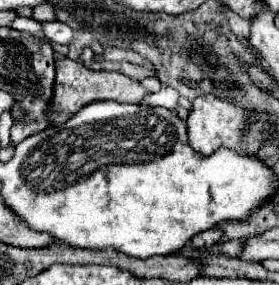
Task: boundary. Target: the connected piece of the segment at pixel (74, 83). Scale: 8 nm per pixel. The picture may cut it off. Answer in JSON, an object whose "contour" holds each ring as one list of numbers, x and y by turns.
{"contour":[[67,57,57,61,57,79,55,79,55,97,49,111,51,123,59,125,69,121,81,107,99,101,99,99,111,99,111,101,123,101,123,103,141,103,147,91,139,81,129,79,127,75,115,73,115,71,91,71,83,63,71,61]]}

